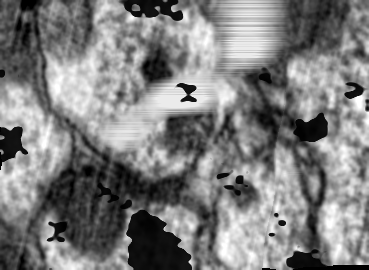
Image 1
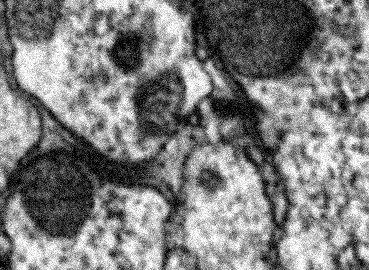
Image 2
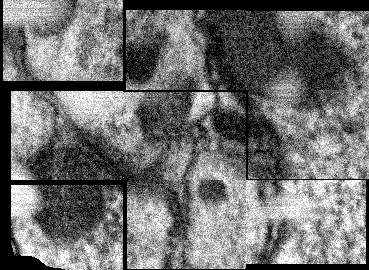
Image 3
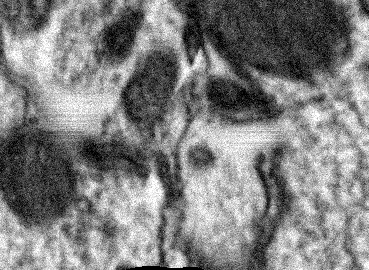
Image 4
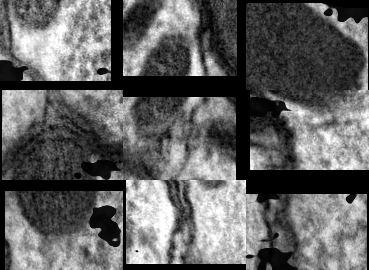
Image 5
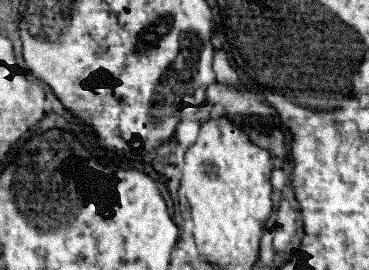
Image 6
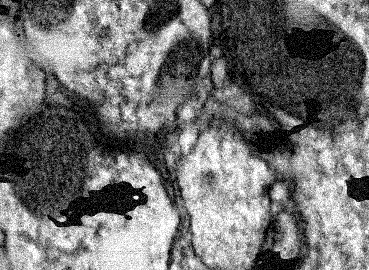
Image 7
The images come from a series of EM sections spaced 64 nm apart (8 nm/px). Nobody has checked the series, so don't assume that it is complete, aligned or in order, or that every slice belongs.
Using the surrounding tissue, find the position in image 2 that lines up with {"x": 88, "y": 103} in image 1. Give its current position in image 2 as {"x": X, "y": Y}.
{"x": 57, "y": 90}

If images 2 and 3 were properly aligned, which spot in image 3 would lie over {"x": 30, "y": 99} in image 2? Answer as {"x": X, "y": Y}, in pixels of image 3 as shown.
{"x": 46, "y": 105}

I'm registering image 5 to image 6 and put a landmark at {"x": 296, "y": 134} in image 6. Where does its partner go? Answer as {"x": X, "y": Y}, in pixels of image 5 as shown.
{"x": 298, "y": 134}

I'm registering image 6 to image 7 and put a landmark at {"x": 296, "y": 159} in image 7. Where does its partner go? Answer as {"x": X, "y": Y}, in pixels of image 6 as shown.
{"x": 297, "y": 148}

